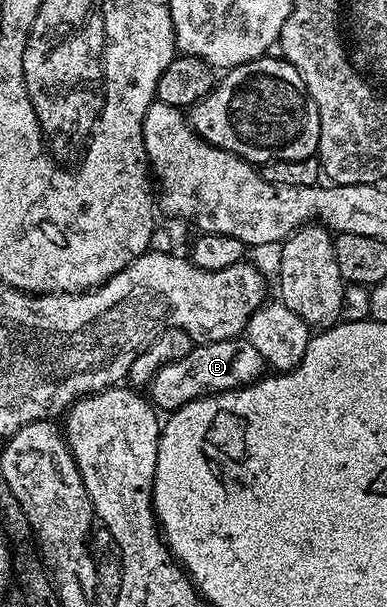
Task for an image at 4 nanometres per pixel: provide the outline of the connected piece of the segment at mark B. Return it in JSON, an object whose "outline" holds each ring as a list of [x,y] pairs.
{"outline":[[[241,336],[195,344],[194,349],[184,355],[184,359],[176,359],[154,373],[148,386],[148,397],[159,410],[173,411],[184,407],[189,401],[251,385],[263,376],[266,368],[266,360],[260,351],[256,351],[256,347],[252,347],[252,343]]]}

